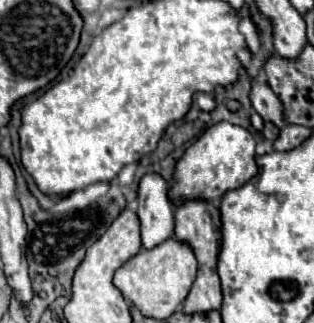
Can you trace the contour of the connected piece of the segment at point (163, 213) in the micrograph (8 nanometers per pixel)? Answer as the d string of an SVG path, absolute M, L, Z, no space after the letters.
M145 174L139 182L139 220L141 220L141 240L145 248L153 248L161 242L165 242L167 238L173 236L173 204L167 196L169 192L169 184L163 176L159 174Z

